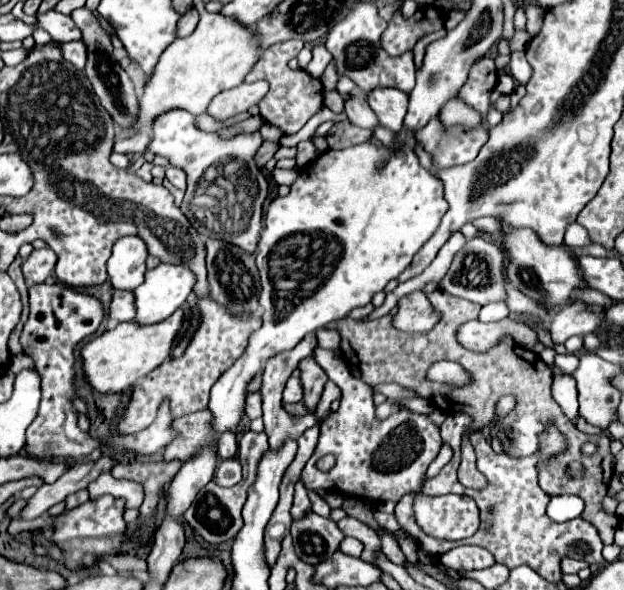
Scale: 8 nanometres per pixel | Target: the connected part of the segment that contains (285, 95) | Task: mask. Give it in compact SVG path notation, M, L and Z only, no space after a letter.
M286 41L286 43L274 43L270 45L260 61L254 65L254 69L246 75L246 81L258 81L266 79L270 83L268 95L258 103L262 119L280 127L284 133L298 133L304 123L316 115L324 107L324 91L322 91L322 81L310 77L306 71L292 71L288 67L288 61L296 57L302 49L302 41Z

